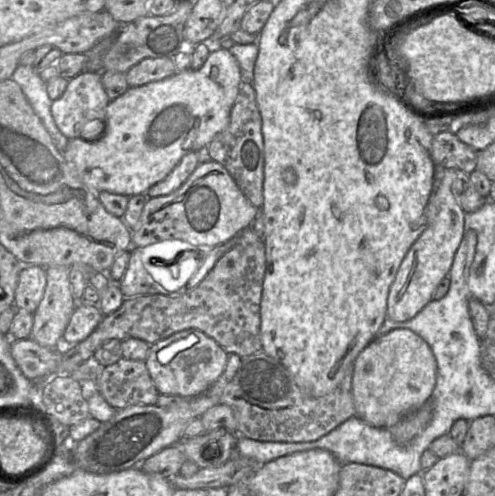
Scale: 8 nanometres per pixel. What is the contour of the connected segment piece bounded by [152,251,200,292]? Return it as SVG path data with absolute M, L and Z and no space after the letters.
M185 252L176 265L165 264L163 261L152 263L152 278L169 292L176 292L187 284L200 266L200 260L195 259L196 253Z

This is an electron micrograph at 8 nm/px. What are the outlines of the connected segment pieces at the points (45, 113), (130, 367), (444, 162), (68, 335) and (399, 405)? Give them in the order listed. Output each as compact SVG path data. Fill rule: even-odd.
M18 65L12 75L21 87L34 112L41 119L44 127L52 138L56 148L65 152L69 139L58 129L51 112L52 100L47 93L47 83L44 82L33 66Z
M125 358L99 369L97 389L115 409L136 404L155 405L160 394L145 361Z
M444 131L434 135L432 159L439 169L459 169L467 174L477 167L478 152L463 143L456 134Z
M80 304L77 306L64 331L63 337L70 343L80 343L85 340L99 325L104 315L98 305Z
M400 328L378 335L353 364L351 393L357 416L372 426L389 428L430 401L436 377L436 358L418 334Z

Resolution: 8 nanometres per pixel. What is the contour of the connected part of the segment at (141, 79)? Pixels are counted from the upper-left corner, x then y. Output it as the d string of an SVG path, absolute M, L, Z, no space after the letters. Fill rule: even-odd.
M145 58L126 73L129 87L139 87L150 82L160 81L176 73L172 58Z

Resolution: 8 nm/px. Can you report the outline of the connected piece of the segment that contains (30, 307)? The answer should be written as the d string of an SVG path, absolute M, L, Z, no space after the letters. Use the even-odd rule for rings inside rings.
M23 264L15 290L15 308L34 313L43 298L46 282L46 271L43 267Z

